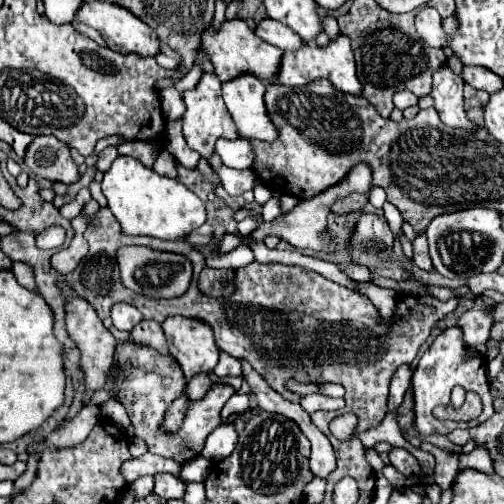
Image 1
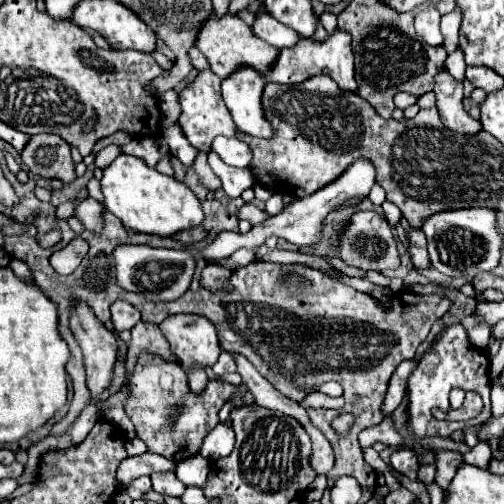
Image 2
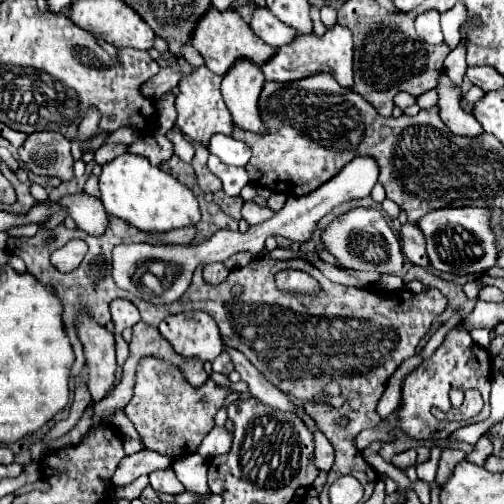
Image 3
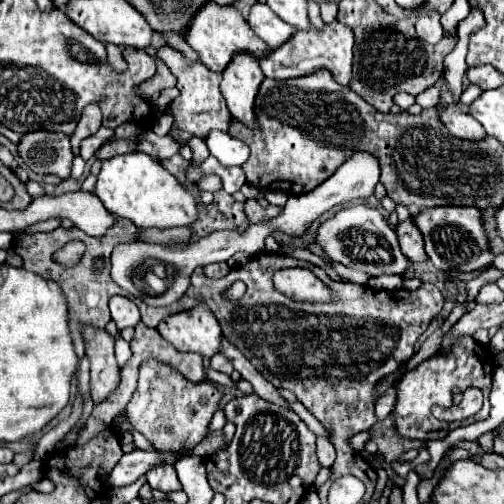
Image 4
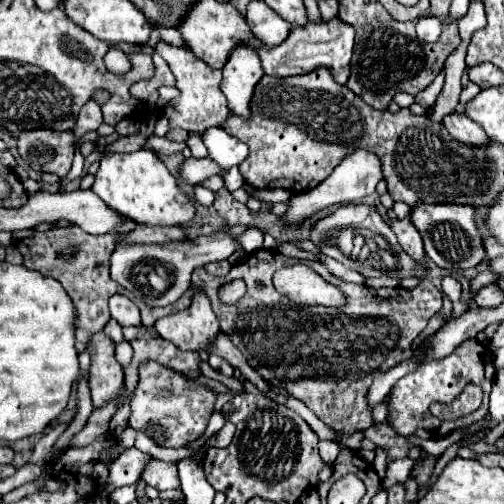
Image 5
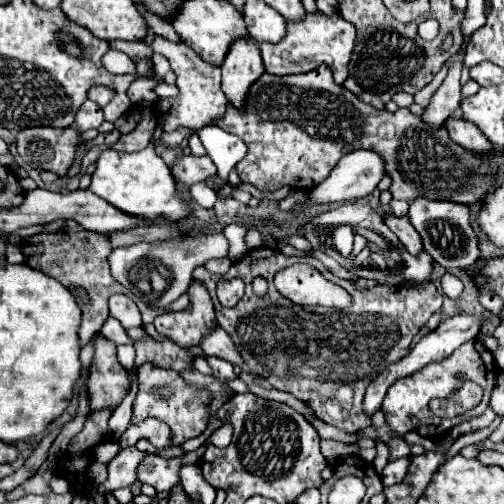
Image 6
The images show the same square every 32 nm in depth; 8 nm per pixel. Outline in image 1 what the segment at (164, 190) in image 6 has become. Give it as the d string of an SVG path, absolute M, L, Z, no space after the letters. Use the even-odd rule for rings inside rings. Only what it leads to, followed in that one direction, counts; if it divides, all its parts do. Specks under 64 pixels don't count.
M118 156L110 170L104 172L102 192L110 212L122 224L124 234L156 236L162 240L182 240L188 232L202 226L206 220L204 202L178 180L156 174L132 156Z

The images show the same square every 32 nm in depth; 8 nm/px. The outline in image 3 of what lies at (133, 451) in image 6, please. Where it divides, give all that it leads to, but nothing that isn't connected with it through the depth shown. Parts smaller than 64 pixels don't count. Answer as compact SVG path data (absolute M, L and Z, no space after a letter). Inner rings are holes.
M142 450L130 456L124 456L112 476L112 486L128 486L132 484L138 476L154 472L158 468L168 468L170 460L158 452L152 450Z

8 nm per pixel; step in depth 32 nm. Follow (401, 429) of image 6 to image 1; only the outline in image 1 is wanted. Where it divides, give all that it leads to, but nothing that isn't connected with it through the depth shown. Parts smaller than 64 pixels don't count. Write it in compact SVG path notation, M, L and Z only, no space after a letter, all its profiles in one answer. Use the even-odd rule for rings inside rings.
M452 326L448 330L444 330L434 344L424 352L424 356L420 358L418 368L412 374L412 390L414 390L414 426L416 432L420 436L430 436L430 434L450 434L456 428L474 428L476 424L486 422L492 414L492 396L490 396L490 382L486 378L486 360L482 356L474 356L474 358L466 358L466 344L462 340L462 328L460 326ZM454 386L462 386L464 390L476 390L482 398L482 414L476 420L470 422L440 422L432 416L432 408L434 406L448 406L450 402L450 392Z

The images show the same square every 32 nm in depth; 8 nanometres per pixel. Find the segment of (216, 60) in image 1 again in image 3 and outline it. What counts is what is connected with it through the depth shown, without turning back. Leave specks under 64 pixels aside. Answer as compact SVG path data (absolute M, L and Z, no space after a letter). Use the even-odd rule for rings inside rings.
M210 6L210 8L208 8L208 14L204 12L204 16L200 16L200 20L196 22L196 32L192 34L190 44L202 54L206 66L208 66L212 72L220 74L220 76L224 76L226 70L228 70L238 58L248 58L248 60L252 60L252 62L256 62L256 64L262 64L262 62L266 62L266 60L274 54L274 48L268 46L266 42L262 42L262 40L252 32L252 28L242 20L242 16L238 14L238 10L228 8L228 10L222 10L222 12L220 12L216 6Z

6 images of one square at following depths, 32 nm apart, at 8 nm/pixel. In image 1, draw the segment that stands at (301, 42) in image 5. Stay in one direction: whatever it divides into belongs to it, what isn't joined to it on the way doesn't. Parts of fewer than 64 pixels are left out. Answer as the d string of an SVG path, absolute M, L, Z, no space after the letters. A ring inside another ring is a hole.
M338 34L334 40L328 42L328 46L316 46L316 44L304 42L302 48L298 48L296 52L284 52L280 60L280 72L276 72L276 82L286 86L302 86L316 78L328 78L336 86L336 90L360 96L362 84L356 78L356 64L354 64L354 54L352 54L348 36Z

